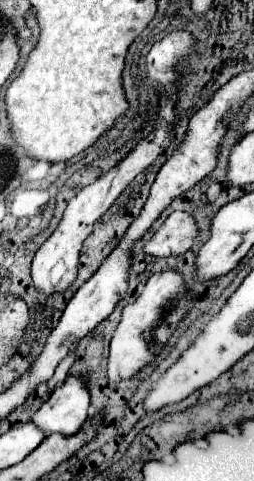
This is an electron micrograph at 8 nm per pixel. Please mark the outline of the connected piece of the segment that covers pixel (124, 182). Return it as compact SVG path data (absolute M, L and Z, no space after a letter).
M158 119L155 125L154 132L151 133L154 140L143 140L135 146L135 150L121 160L115 168L111 168L109 172L105 172L97 182L85 186L69 204L67 210L59 222L59 226L55 228L55 232L43 242L43 246L35 252L33 258L33 266L31 266L31 278L33 278L33 286L37 292L51 296L57 292L65 292L77 278L77 268L79 268L79 250L83 246L83 240L93 232L93 224L109 210L109 206L113 204L113 200L129 186L129 182L141 174L143 170L147 170L169 146L169 142L155 142L164 141L168 130L168 124Z

